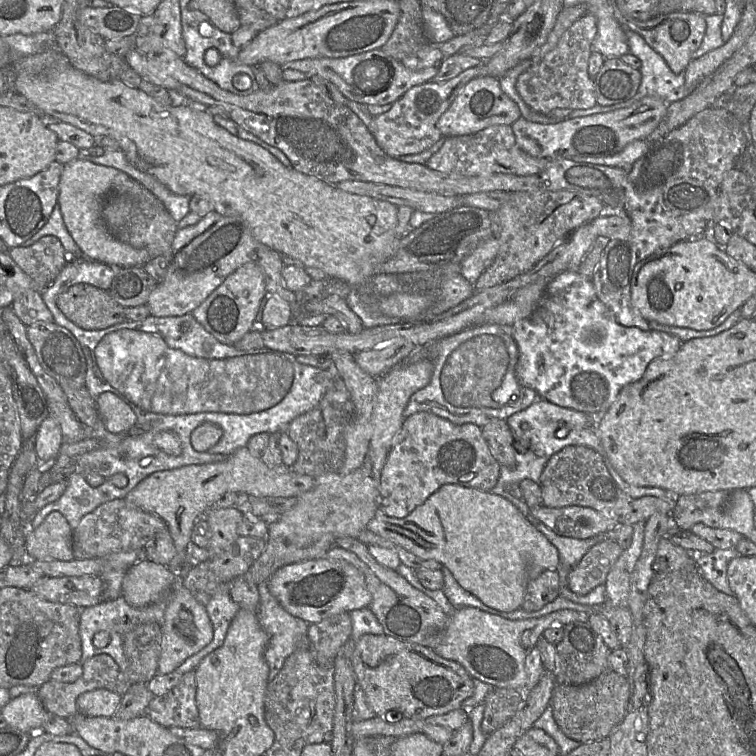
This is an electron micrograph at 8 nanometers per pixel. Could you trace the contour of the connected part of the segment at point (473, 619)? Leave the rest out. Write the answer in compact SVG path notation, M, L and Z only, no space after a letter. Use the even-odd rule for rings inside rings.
M474 607L457 608L450 615L441 640L433 648L439 656L460 663L474 679L494 688L511 688L525 691L527 673L525 658L528 650L536 646L549 627L564 626L572 622L588 622L589 613L561 609L539 618L510 620Z

